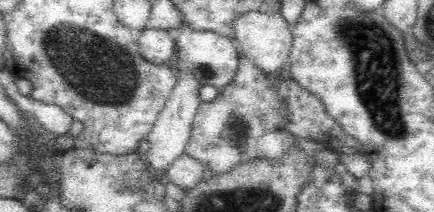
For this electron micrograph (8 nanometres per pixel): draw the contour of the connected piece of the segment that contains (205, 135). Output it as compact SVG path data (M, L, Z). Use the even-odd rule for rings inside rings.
M241 55L239 69L233 81L225 86L223 95L212 102L203 102L196 113L189 138L185 147L185 154L197 158L204 168L211 169L212 173L222 173L233 165L244 160L260 157L279 158L286 148L293 145L292 136L280 131L274 122L278 120L280 99L274 93L272 83L265 77L265 73L257 69L251 62Z

